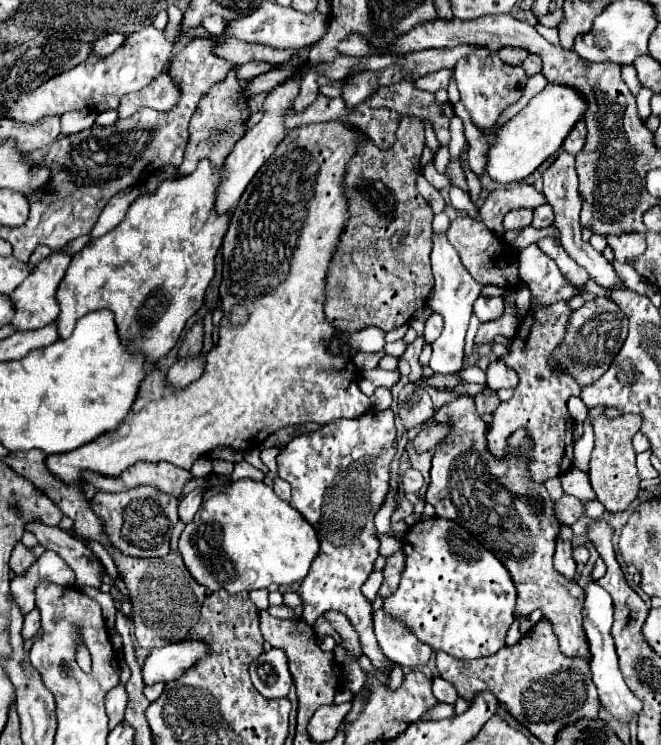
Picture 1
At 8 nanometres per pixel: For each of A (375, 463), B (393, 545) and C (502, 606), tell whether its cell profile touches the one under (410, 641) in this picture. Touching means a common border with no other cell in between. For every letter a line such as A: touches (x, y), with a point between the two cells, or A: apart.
A: touches (376, 640)
B: apart
C: touches (408, 628)

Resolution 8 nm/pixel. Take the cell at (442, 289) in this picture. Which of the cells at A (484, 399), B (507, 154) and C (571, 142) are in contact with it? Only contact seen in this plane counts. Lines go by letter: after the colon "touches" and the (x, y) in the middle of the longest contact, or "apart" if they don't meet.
A: apart
B: apart
C: apart

